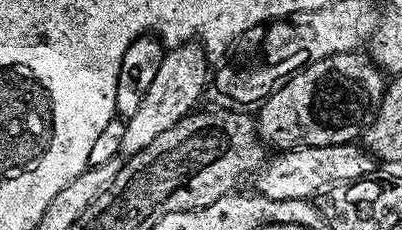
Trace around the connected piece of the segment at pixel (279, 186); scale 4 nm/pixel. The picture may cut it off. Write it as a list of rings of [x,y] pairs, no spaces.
[[[356,143],[330,147],[298,147],[277,152],[275,156],[273,161],[271,158],[254,174],[255,192],[266,199],[306,201],[334,185],[346,185],[349,181],[371,177],[374,173],[372,154]]]

